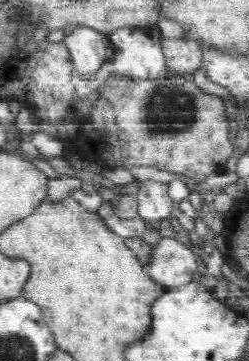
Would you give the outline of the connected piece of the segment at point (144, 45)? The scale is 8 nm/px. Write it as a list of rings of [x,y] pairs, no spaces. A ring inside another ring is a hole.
[[[148,27],[139,29],[122,28],[113,31],[107,35],[107,37],[110,41],[110,55],[107,57],[106,62],[94,74],[78,76],[73,81],[77,93],[77,103],[79,103],[83,97],[87,97],[89,93],[102,88],[104,81],[111,74],[121,74],[138,80],[161,80],[162,77],[170,74],[166,67],[161,42],[155,35],[151,37]]]

